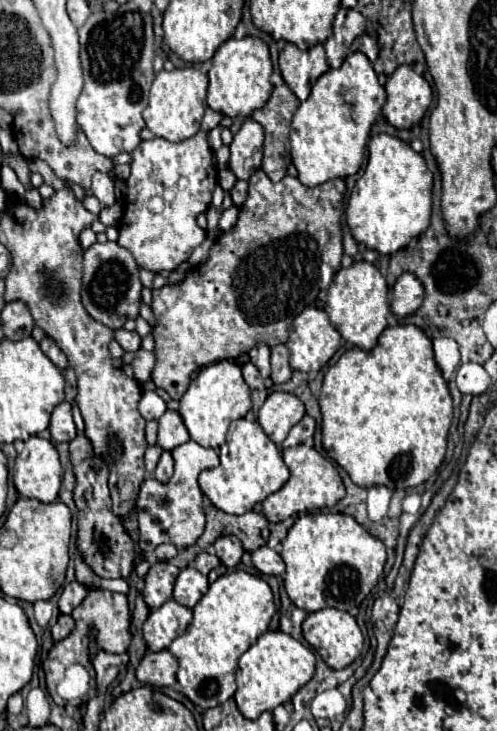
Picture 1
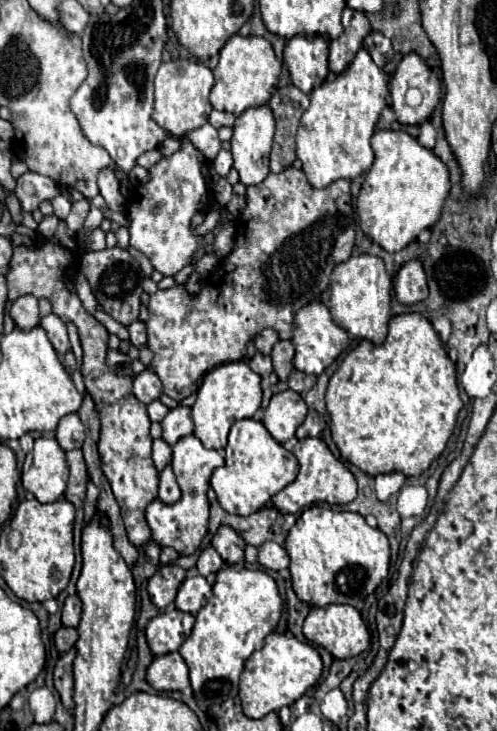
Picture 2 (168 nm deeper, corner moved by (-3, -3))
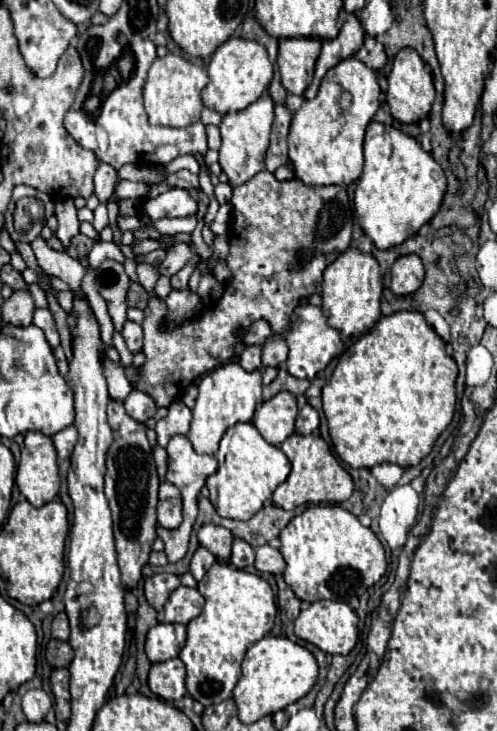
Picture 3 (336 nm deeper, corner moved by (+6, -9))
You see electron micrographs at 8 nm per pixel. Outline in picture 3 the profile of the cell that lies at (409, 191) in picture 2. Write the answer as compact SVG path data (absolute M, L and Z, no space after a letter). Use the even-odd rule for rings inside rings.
M372 121L364 137L364 173L356 183L354 209L358 225L378 249L392 249L414 237L440 209L446 193L442 167L426 153L414 137L408 137L392 125Z

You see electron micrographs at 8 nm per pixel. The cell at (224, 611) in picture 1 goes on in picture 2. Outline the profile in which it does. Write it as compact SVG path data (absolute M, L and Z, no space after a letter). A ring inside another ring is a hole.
M225 567L217 573L217 581L213 585L213 595L209 603L197 613L195 627L191 635L181 645L179 653L185 659L191 675L191 687L197 699L203 699L207 705L219 705L229 697L235 697L239 691L239 675L243 671L245 659L255 651L261 649L265 643L265 637L277 627L279 617L283 611L283 601L277 589L277 583L271 575L259 569L235 569Z

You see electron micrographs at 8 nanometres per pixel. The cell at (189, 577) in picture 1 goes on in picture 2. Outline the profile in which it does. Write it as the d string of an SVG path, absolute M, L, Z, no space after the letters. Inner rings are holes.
M201 575L199 577L187 577L179 587L175 607L179 611L195 615L201 607L207 605L209 597L211 597L211 585L205 581L205 577L201 577Z

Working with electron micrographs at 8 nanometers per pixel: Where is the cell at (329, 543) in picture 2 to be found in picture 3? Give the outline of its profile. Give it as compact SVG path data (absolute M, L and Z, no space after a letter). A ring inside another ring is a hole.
M314 505L308 507L304 513L296 515L280 533L280 543L280 553L286 561L284 581L298 599L308 603L320 599L340 599L342 603L350 603L350 599L364 595L386 571L384 547L374 535L374 531L364 527L350 511L336 505Z

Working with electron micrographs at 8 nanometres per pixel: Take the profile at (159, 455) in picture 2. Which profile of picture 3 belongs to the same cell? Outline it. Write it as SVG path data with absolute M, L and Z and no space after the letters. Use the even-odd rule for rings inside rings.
M156 445L154 447L154 463L156 463L156 469L158 469L158 477L160 479L166 477L166 459L168 459L166 449L160 447L160 445Z

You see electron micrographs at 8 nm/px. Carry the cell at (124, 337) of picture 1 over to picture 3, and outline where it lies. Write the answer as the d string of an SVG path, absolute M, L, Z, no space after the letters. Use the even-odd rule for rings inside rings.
M126 321L124 329L122 329L122 337L132 353L138 353L142 349L142 327L138 323Z

